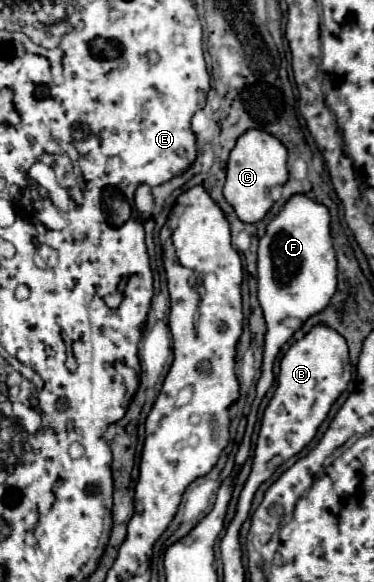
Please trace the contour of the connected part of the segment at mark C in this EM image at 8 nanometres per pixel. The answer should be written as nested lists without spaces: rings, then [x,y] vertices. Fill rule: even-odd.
[[[250,128],[236,140],[236,146],[232,148],[228,166],[226,166],[224,198],[232,204],[236,216],[242,222],[248,222],[248,224],[258,222],[272,208],[270,188],[276,184],[284,184],[288,180],[286,158],[288,158],[286,146],[276,136],[272,136],[264,130]]]

